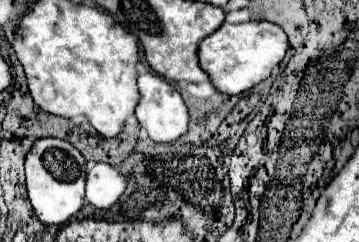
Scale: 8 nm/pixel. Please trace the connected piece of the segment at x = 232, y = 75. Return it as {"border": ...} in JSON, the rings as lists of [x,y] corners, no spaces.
{"border":[[[248,21],[248,23],[224,23],[212,35],[200,41],[198,61],[204,73],[208,73],[212,85],[226,95],[238,95],[258,85],[272,75],[272,69],[282,61],[288,47],[286,33],[268,21]]]}

